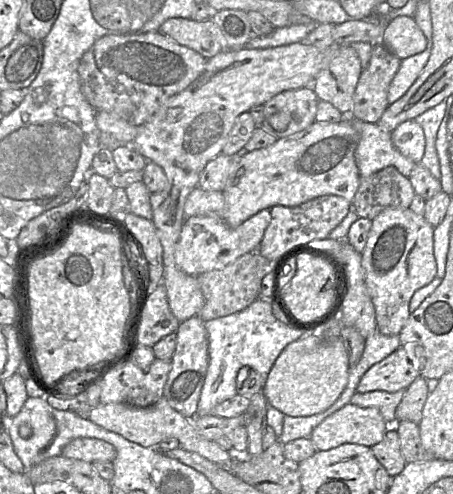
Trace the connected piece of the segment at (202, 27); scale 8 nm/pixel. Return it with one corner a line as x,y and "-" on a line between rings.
180,17
169,18
161,25
159,31
207,60
223,50
232,50
225,49
224,36
212,19
199,22

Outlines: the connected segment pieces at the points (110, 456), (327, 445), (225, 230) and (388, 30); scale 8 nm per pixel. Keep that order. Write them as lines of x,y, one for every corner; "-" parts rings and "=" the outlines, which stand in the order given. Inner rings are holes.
80,437
69,442
62,450
62,456
93,463
112,462
116,457
115,447
107,441
=
348,403
323,420
310,439
317,451
327,451
344,443
372,447
383,440
389,428
377,408
=
270,209
259,211
235,228
230,228
223,219
210,216
189,217
182,225
176,244
176,264
183,272
191,276
223,269
242,255
256,251
270,222
=
398,16
386,25
382,44
403,60
424,51
427,41
413,17

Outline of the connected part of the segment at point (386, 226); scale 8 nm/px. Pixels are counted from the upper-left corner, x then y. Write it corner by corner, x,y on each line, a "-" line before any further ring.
387,208
372,220
361,255
366,286
375,307
376,328
383,335
399,335
410,316
413,295
437,277
434,227
410,208

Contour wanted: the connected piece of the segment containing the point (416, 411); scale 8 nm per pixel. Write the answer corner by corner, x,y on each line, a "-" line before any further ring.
419,376
405,390
404,397
396,409
396,420
411,421
419,425
428,395
427,380

